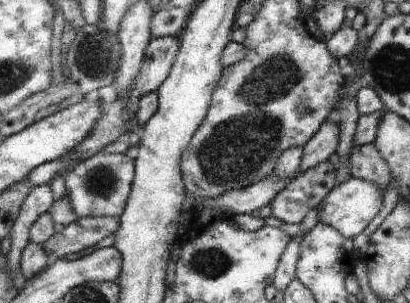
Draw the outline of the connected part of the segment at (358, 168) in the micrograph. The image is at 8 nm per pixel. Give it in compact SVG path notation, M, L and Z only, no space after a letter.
M376 143L354 148L350 160L354 179L368 179L382 187L383 191L388 188L388 184L393 180L388 164L378 151Z

